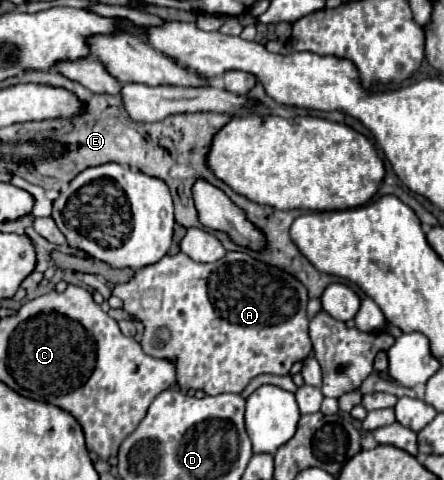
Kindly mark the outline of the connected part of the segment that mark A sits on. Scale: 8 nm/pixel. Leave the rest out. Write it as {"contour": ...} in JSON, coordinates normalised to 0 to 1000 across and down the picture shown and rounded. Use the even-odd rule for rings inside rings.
{"contour":[[[520,521],[507,529],[502,542],[484,550],[448,550],[435,546],[421,529],[403,525],[394,533],[372,533],[349,550],[336,550],[304,567],[304,575],[255,600],[255,613],[277,625],[277,646],[300,654],[309,667],[322,671],[322,733],[345,746],[367,746],[394,758],[399,800],[412,808],[457,813],[462,821],[498,821],[498,817],[529,817],[543,821],[556,800],[592,779],[651,779],[664,754],[687,750],[700,742],[700,708],[696,708],[696,663],[691,663],[691,600],[655,571],[633,558],[606,554],[556,525]],[[534,579],[538,600],[516,583]],[[651,604],[651,621],[637,629],[642,608]],[[354,679],[376,679],[385,688],[385,708],[367,725],[345,725],[340,704]]]}

